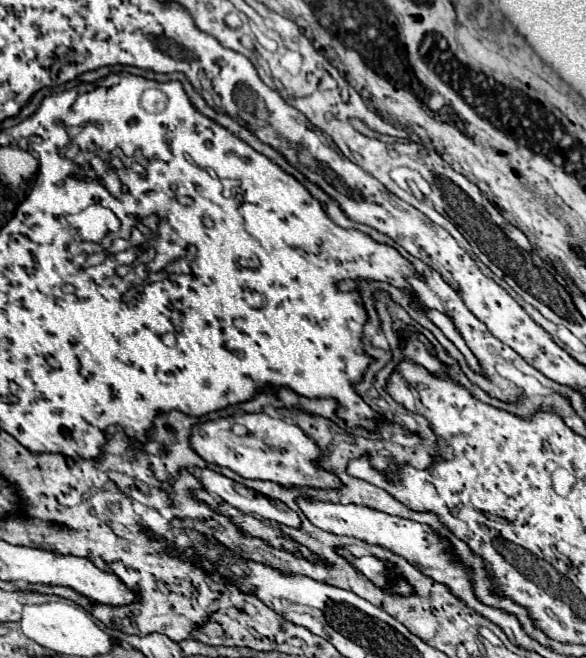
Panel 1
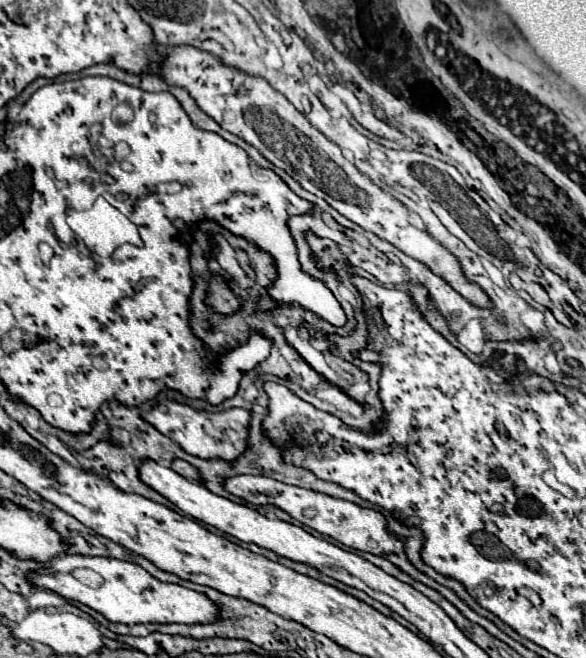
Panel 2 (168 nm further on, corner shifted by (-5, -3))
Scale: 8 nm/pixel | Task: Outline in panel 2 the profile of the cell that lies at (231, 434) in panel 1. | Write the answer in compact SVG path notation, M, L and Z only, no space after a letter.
M165 400L165 402L159 402L151 412L147 412L145 420L151 422L161 434L177 442L187 454L203 460L221 458L225 462L233 462L249 448L251 412L243 408L229 408L223 412L199 412L191 406Z

